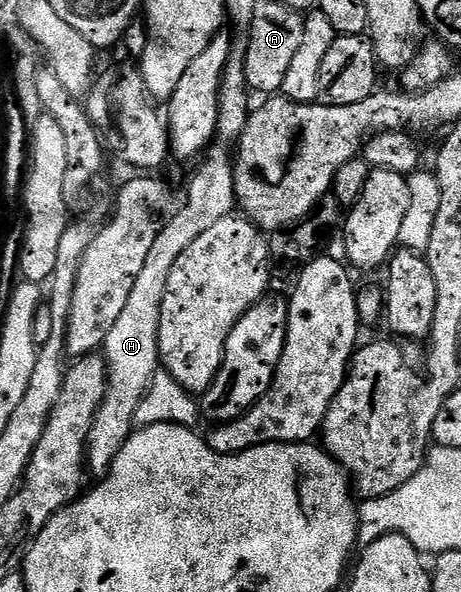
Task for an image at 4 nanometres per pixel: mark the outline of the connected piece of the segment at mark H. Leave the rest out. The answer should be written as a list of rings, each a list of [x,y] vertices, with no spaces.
[[[217,146],[208,148],[201,172],[189,183],[189,196],[183,199],[176,214],[161,231],[161,236],[157,238],[155,245],[151,247],[147,262],[143,265],[139,277],[135,279],[131,297],[127,297],[127,306],[123,308],[119,321],[115,321],[111,333],[107,333],[105,338],[103,358],[109,369],[109,388],[105,391],[100,409],[93,416],[93,428],[89,434],[87,448],[88,470],[94,471],[97,477],[104,476],[108,472],[119,449],[123,449],[123,445],[133,434],[137,410],[159,369],[161,362],[157,340],[159,317],[163,305],[163,293],[167,289],[167,277],[171,277],[171,269],[175,269],[175,261],[179,261],[184,251],[198,237],[203,237],[207,229],[212,229],[222,217],[234,214],[237,207],[233,176],[235,159],[227,148]]]

